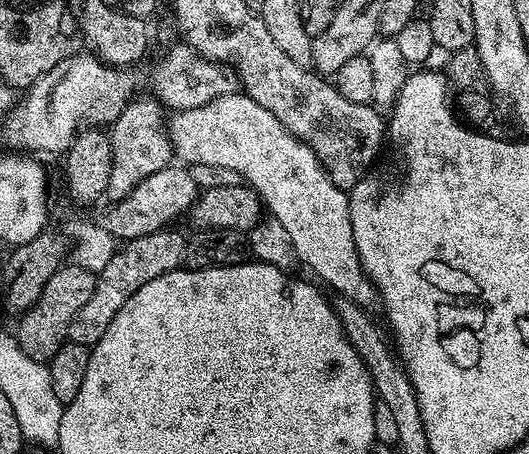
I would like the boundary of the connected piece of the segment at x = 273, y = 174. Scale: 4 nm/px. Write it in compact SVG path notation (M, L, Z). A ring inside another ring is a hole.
M231 93L196 109L173 112L168 119L168 130L174 154L183 164L220 165L220 169L233 169L240 173L240 177L258 194L265 210L291 235L303 268L315 271L323 279L323 284L328 283L341 298L352 301L357 307L370 309L373 303L375 306L379 302L378 291L360 265L360 257L356 253L349 194L337 187L332 177L328 177L316 153L312 153L304 141L292 137L292 133L288 133L288 129L284 129L268 109L264 109L264 105L256 105L256 101L245 93Z

